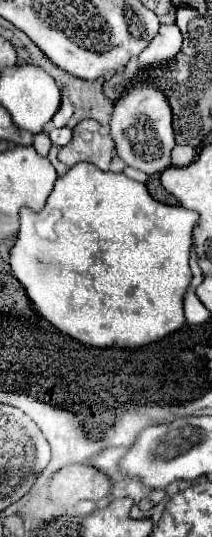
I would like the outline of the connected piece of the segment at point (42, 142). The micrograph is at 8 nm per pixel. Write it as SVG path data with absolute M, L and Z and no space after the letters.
M39 133L39 135L35 135L35 139L33 139L33 147L35 147L35 151L37 151L39 155L47 157L47 153L49 153L49 149L51 149L51 139L49 139L49 135L47 135L47 133Z

